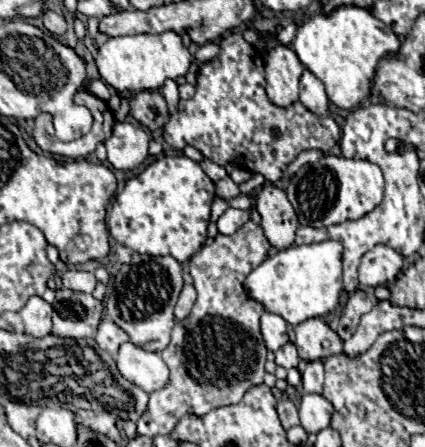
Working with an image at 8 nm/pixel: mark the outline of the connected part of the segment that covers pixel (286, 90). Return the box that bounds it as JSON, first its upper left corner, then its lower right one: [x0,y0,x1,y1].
[266,44,304,106]

